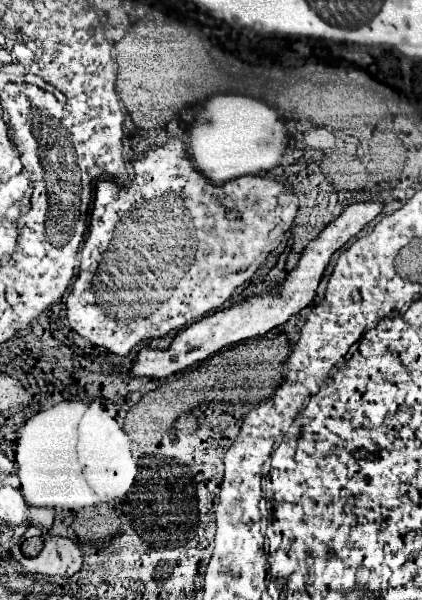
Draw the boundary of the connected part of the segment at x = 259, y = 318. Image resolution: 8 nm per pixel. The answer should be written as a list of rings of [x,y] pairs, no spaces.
[[[368,200],[368,202],[356,202],[350,204],[334,222],[330,222],[316,240],[312,240],[304,252],[302,258],[298,260],[296,268],[292,272],[288,272],[286,280],[280,282],[276,288],[270,288],[268,292],[262,292],[258,296],[252,296],[248,300],[242,300],[226,310],[220,310],[212,316],[206,316],[198,322],[194,322],[192,326],[188,326],[186,330],[178,332],[178,336],[174,338],[172,346],[168,350],[152,350],[152,348],[142,348],[138,352],[138,360],[134,362],[132,368],[132,376],[152,376],[152,378],[166,378],[178,370],[184,370],[196,362],[202,362],[202,356],[208,358],[212,354],[216,354],[222,348],[228,348],[232,344],[238,344],[242,340],[248,338],[258,338],[268,334],[272,328],[284,324],[292,314],[298,314],[302,308],[306,308],[314,296],[316,296],[316,288],[320,284],[320,278],[332,258],[332,254],[340,248],[346,246],[346,242],[350,238],[354,238],[366,224],[370,224],[380,212],[382,212],[384,204],[382,200]]]

